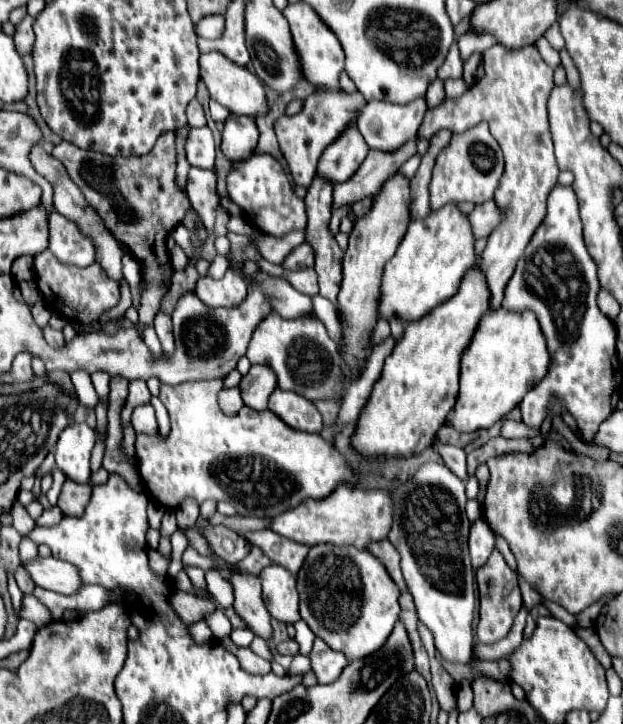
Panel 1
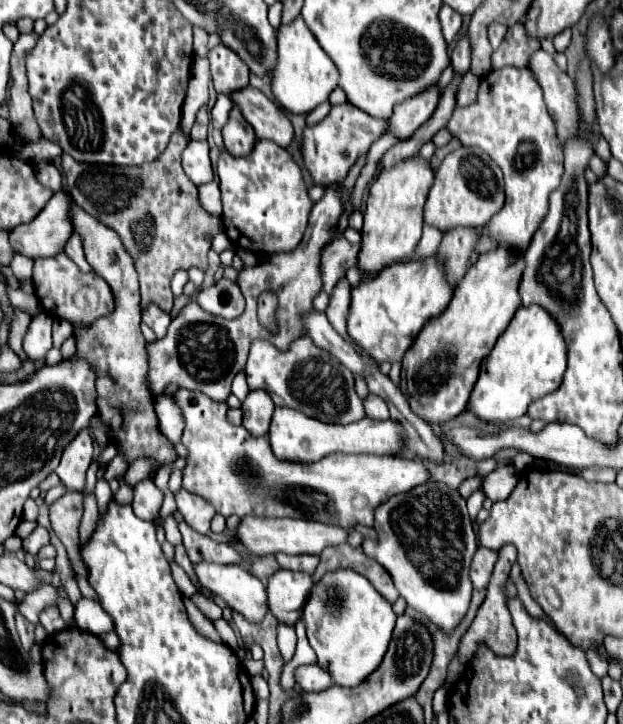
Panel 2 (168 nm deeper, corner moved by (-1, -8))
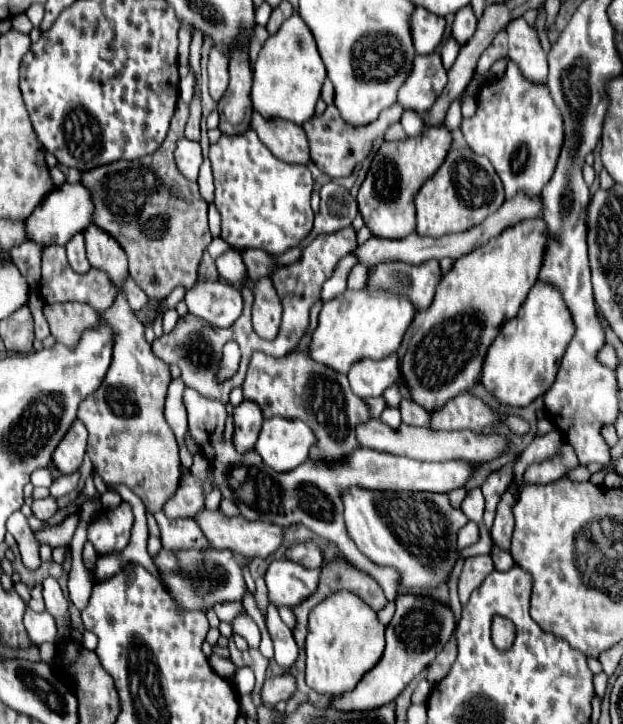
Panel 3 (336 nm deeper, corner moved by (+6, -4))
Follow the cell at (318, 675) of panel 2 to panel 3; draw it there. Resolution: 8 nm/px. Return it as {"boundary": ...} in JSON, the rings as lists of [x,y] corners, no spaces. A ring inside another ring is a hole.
{"boundary":[[[283,672],[277,676],[271,676],[263,684],[263,702],[265,704],[277,704],[279,700],[289,700],[297,688],[297,680],[291,672]]]}

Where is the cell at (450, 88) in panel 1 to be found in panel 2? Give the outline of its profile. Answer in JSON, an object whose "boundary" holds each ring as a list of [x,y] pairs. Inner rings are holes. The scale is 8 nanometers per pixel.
{"boundary":[[[464,74],[462,86],[460,86],[460,90],[458,90],[458,106],[470,106],[470,104],[476,102],[478,84],[480,84],[480,78],[474,78],[474,76]]]}

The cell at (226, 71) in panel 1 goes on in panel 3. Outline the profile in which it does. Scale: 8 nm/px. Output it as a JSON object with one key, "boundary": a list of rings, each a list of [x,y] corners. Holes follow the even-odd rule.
{"boundary":[[[257,112],[251,116],[251,128],[257,132],[259,140],[283,162],[291,164],[307,164],[309,150],[307,138],[301,126],[281,120],[281,118],[265,118]]]}

